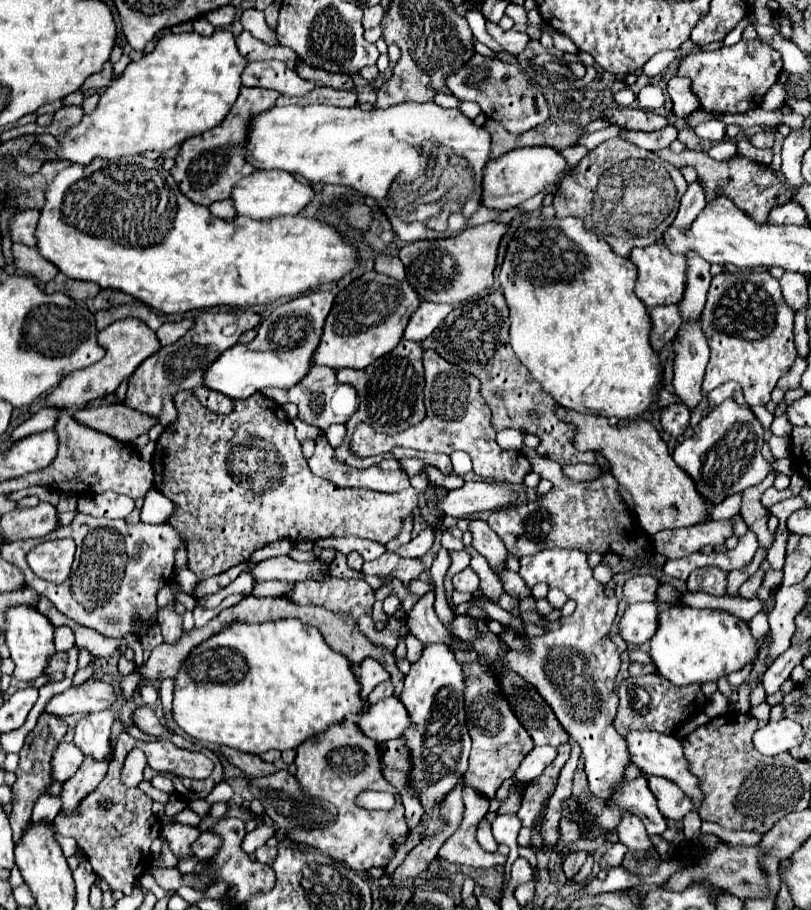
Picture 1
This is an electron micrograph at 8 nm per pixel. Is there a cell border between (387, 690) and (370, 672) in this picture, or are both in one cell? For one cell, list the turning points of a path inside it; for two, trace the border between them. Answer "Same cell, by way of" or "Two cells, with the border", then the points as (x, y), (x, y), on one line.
Two cells, with the border (368, 700), (368, 696), (373, 692), (373, 689), (375, 689), (375, 687), (379, 683), (382, 683), (386, 680), (390, 680)

